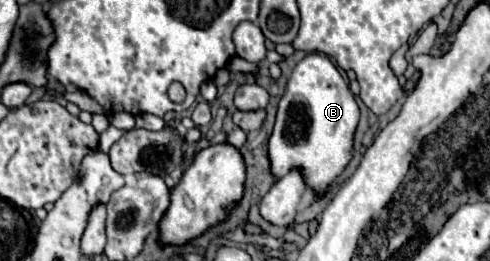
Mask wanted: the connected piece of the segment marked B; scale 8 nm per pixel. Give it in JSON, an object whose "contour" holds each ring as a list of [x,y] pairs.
{"contour":[[[323,53],[303,57],[287,81],[285,93],[279,101],[275,127],[269,137],[269,163],[273,179],[283,177],[291,165],[303,165],[307,185],[311,185],[311,191],[317,197],[323,197],[353,159],[357,123],[359,105],[329,57]]]}

